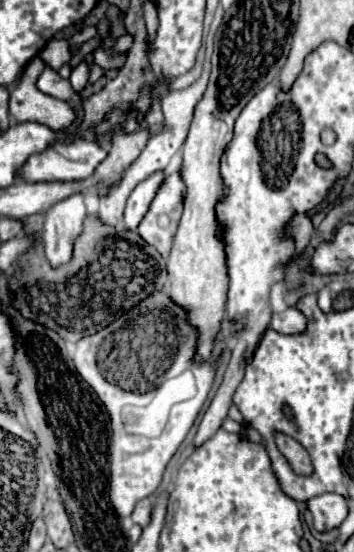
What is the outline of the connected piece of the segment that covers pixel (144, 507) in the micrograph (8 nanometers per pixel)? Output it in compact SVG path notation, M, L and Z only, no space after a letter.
M146 497L136 505L136 509L132 513L132 521L138 523L140 527L146 527L152 519L152 511L154 511L154 501L150 497Z

